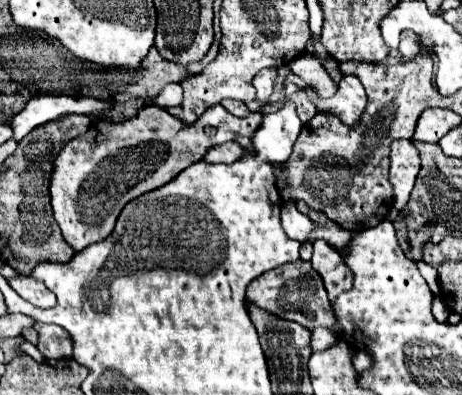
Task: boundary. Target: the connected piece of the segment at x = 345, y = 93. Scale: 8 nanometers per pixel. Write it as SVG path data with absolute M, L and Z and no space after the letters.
M342 75L338 91L330 99L320 97L314 87L304 87L304 91L318 113L340 117L340 121L350 127L356 127L360 123L360 115L366 109L366 91L356 75Z

